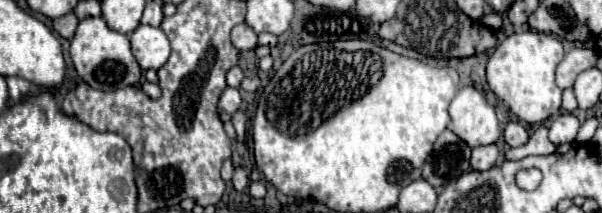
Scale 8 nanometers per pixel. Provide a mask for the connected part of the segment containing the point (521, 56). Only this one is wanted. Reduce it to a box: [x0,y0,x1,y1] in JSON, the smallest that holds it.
[486,32,564,124]

